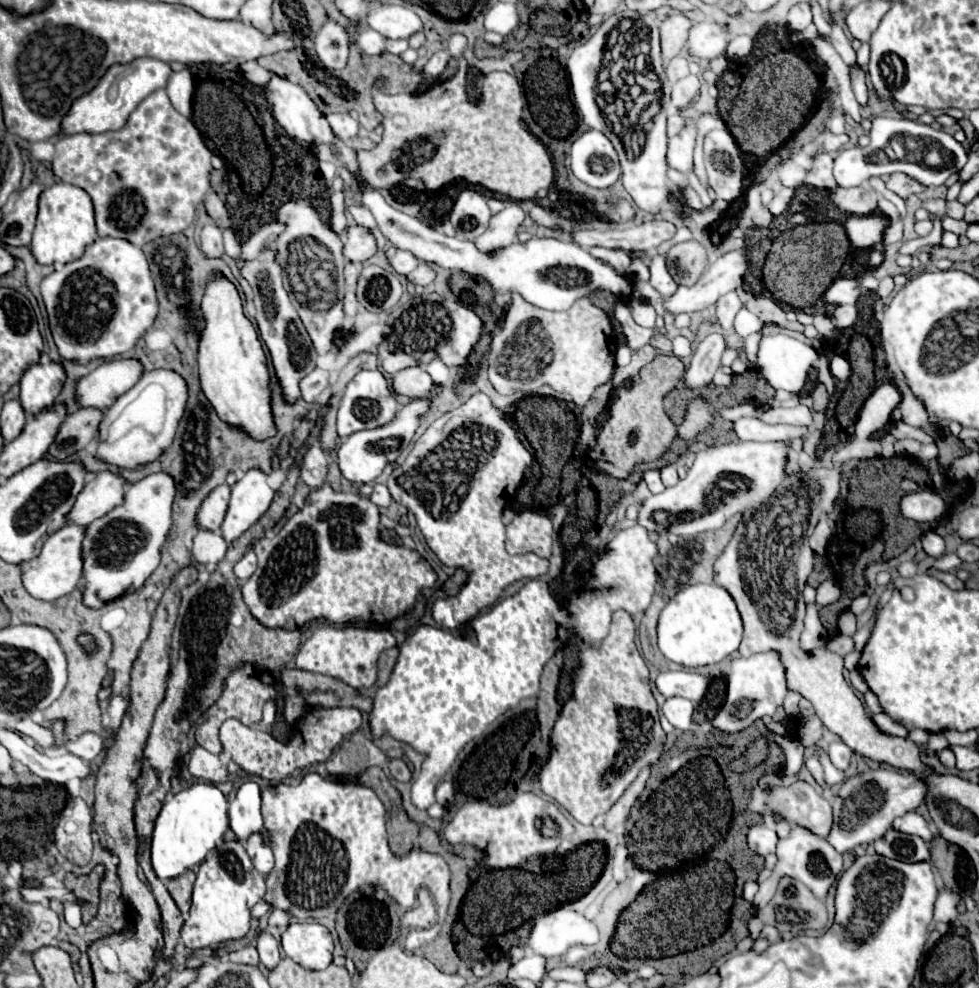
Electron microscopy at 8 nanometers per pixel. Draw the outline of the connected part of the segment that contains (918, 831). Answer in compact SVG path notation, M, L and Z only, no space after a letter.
M909 811L909 813L905 813L903 817L895 819L895 821L893 821L893 827L895 827L897 831L901 831L901 833L919 835L919 837L923 837L925 841L931 841L931 839L933 839L933 831L931 831L927 819L925 819L923 815L919 815L917 811Z

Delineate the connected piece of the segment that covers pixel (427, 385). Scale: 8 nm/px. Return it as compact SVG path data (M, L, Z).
M407 367L399 371L397 375L393 375L391 385L395 393L407 397L423 397L431 395L431 391L443 391L443 387L439 387L439 383L435 383L431 375L427 375L427 371L421 367Z

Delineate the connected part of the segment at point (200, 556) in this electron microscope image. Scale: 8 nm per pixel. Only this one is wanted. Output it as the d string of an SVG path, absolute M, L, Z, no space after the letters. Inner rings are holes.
M199 531L193 537L191 545L191 561L203 563L203 565L213 565L223 559L227 551L227 543L219 533L213 531Z

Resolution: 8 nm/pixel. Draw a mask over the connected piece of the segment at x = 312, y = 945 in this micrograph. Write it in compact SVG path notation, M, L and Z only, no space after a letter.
M291 923L281 937L283 951L305 969L327 969L333 955L333 939L319 923Z

